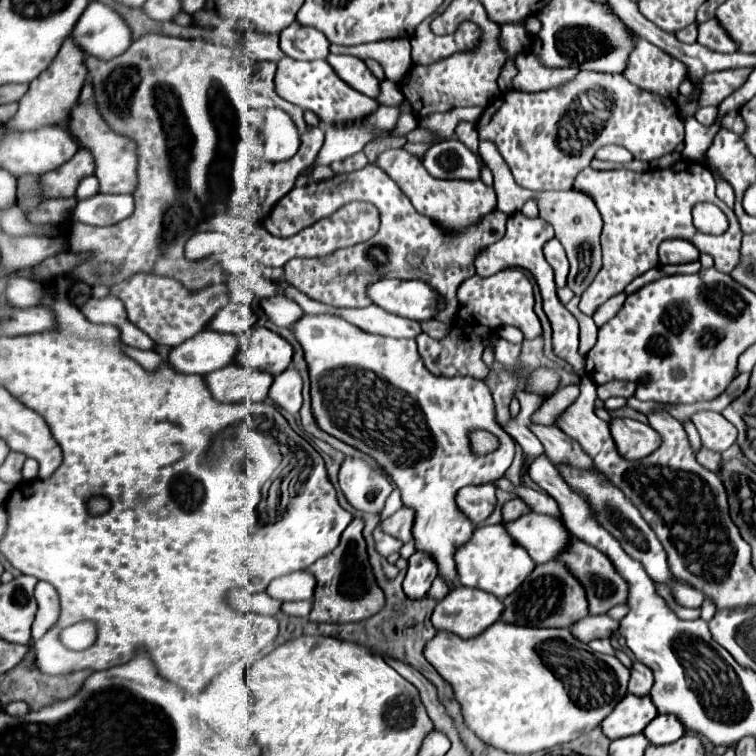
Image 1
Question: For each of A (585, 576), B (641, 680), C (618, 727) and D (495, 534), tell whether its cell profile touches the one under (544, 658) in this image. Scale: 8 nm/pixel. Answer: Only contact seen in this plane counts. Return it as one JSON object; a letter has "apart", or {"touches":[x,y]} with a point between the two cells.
{"A":"apart","B":{"touches":[628,680]},"C":{"touches":[613,709]},"D":"apart"}

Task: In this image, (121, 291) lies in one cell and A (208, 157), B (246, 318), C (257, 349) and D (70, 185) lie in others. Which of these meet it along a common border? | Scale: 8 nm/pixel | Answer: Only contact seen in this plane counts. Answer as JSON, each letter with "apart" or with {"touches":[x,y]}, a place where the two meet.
{"A":{"touches":[173,278]},"B":{"touches":[216,314]},"C":"apart","D":"apart"}

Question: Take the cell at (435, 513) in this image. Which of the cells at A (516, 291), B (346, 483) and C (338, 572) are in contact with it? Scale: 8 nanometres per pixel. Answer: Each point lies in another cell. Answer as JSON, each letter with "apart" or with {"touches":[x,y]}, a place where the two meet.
{"A":{"touches":[439,375]},"B":{"touches":[389,477]},"C":"apart"}

